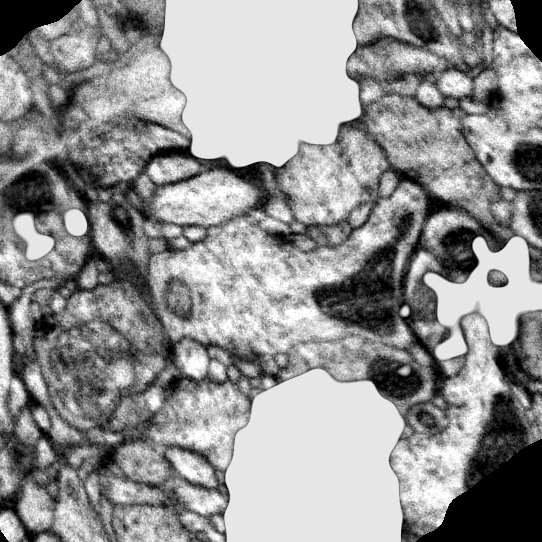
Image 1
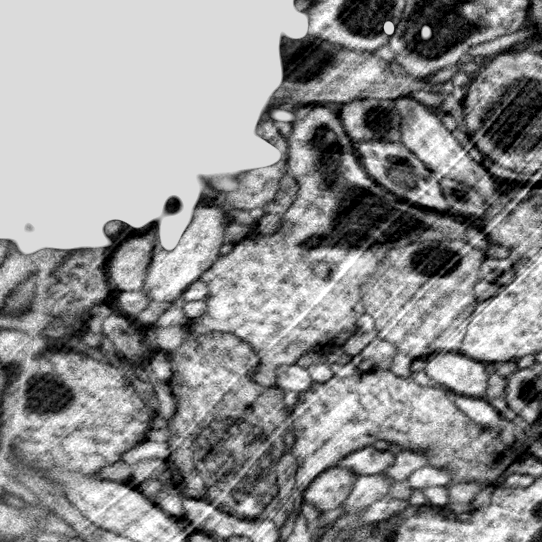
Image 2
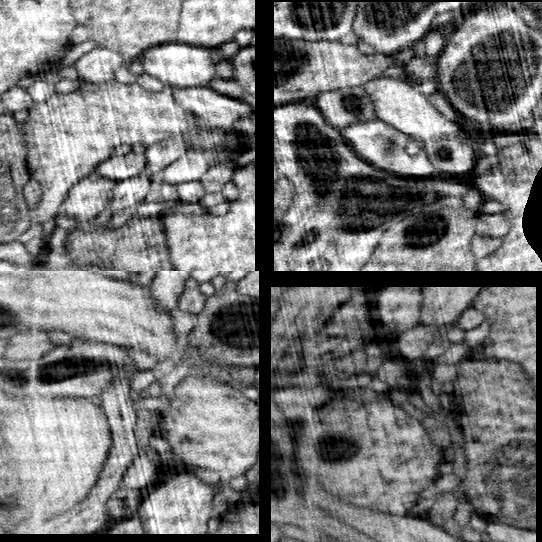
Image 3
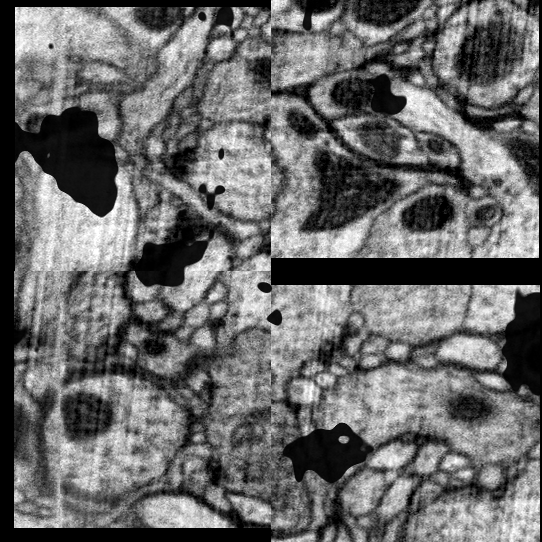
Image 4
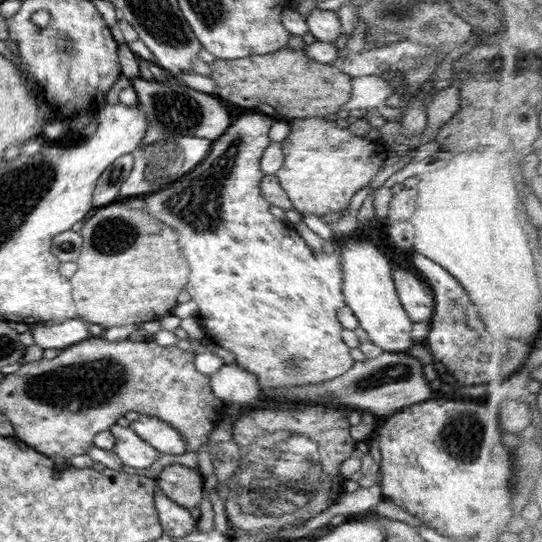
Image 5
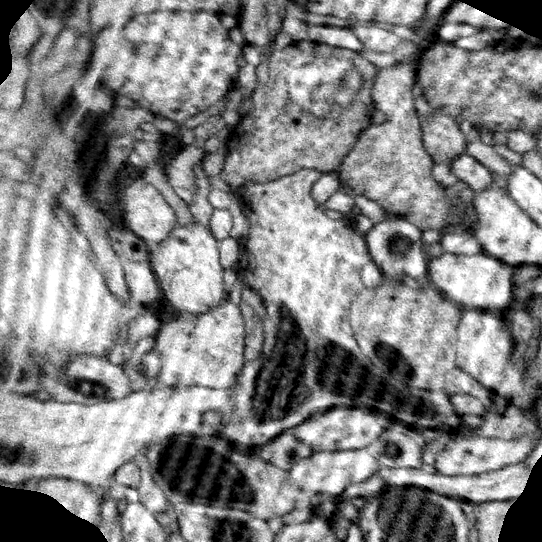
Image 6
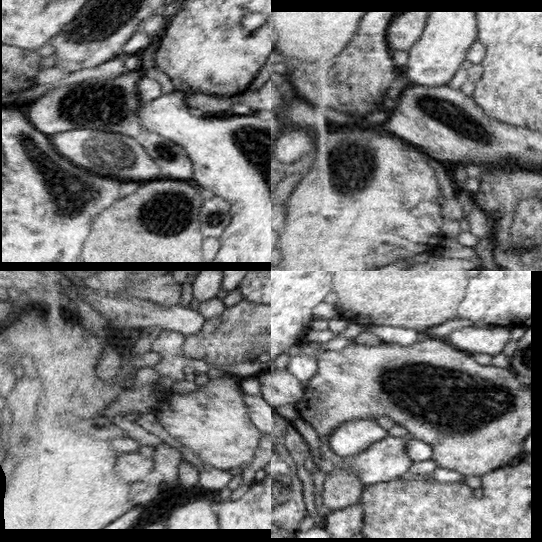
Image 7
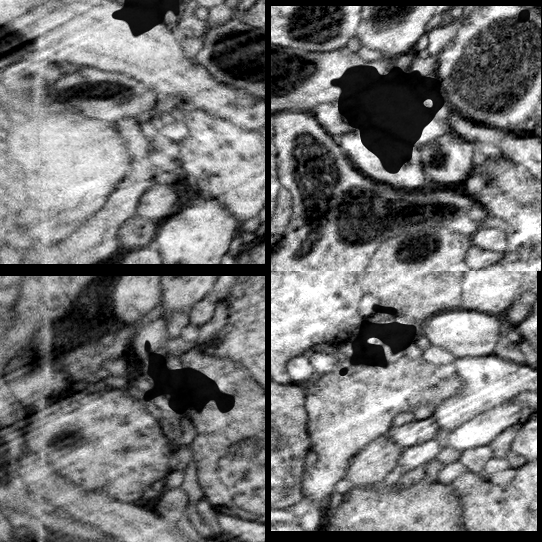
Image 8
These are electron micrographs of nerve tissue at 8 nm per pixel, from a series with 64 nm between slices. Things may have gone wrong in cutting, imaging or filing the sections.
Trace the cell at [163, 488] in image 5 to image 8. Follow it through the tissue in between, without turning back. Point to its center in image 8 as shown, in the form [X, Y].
[377, 461]

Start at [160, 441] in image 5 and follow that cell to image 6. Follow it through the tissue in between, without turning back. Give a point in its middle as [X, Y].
[480, 178]

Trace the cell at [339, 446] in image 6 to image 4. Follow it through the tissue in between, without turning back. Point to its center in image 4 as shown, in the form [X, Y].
[380, 136]

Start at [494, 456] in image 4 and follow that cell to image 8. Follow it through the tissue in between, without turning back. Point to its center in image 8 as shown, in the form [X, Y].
[350, 409]

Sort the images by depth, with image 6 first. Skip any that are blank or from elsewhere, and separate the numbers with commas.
6, 8, 3, 2, 4, 1, 5, 7

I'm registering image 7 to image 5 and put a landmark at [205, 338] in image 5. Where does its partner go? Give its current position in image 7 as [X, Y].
[305, 341]

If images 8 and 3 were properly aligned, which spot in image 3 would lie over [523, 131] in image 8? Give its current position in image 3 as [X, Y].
[524, 129]

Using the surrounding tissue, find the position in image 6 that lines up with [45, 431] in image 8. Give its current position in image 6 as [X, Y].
[110, 48]

